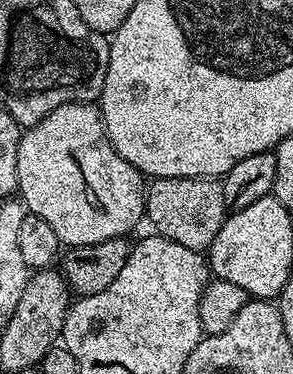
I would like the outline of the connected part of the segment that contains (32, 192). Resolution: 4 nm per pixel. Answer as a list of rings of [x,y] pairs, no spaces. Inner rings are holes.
[[[94,103],[60,105],[18,140],[17,194],[25,210],[48,221],[56,232],[59,244],[67,248],[96,245],[100,241],[129,236],[129,231],[138,222],[143,222],[147,190],[148,183],[142,172],[114,152],[106,135],[101,110]]]

